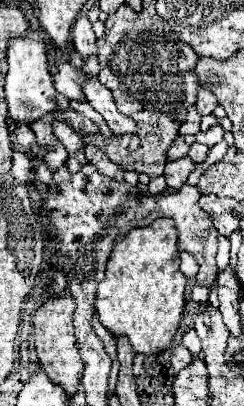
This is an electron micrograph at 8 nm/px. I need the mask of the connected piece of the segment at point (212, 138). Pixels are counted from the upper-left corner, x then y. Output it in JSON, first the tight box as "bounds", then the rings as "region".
{"bounds":[195,124,224,148],"region":[[[215,124],[207,131],[199,131],[195,135],[195,141],[207,145],[209,148],[223,140],[224,129],[220,124]]]}

